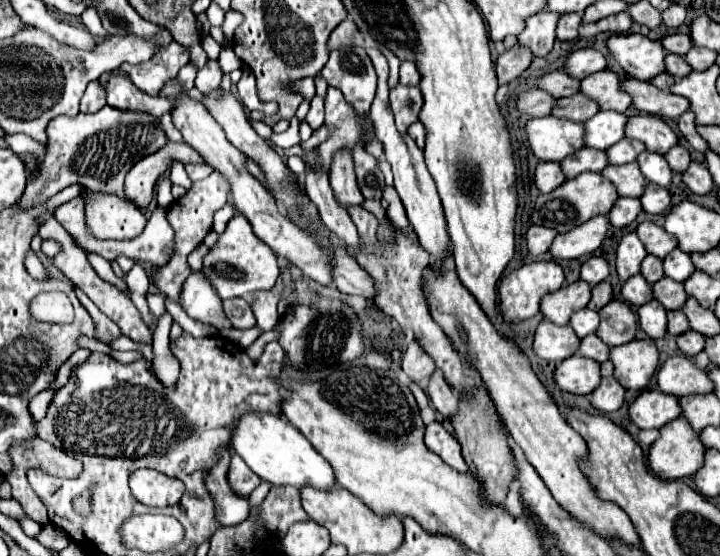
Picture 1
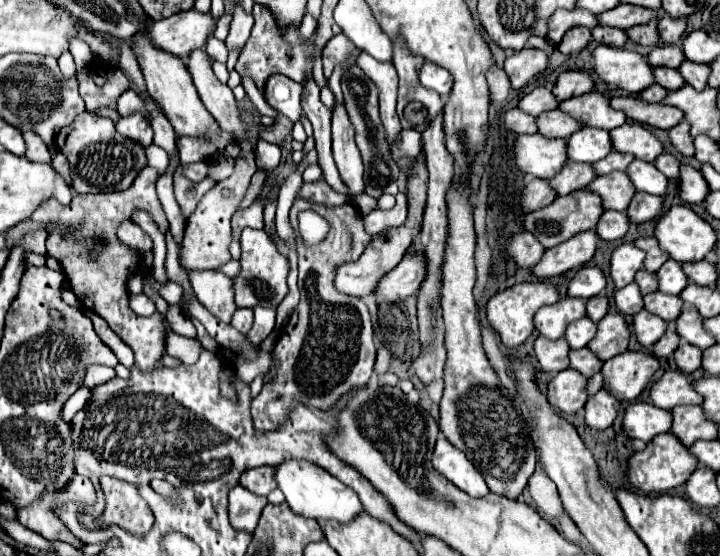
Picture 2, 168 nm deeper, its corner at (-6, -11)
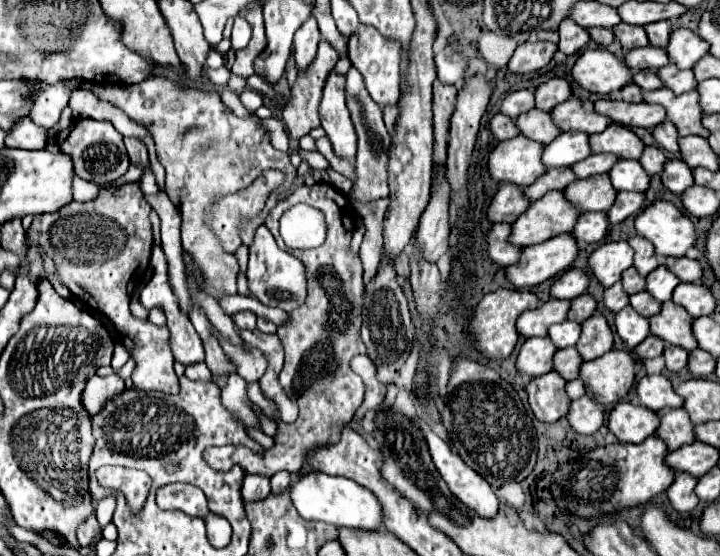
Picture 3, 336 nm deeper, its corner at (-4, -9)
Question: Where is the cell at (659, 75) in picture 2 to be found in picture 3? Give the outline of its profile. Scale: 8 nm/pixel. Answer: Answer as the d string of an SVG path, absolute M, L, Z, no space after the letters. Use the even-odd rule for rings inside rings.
M640 70L632 76L632 82L638 84L642 90L658 90L662 88L662 80L654 70Z

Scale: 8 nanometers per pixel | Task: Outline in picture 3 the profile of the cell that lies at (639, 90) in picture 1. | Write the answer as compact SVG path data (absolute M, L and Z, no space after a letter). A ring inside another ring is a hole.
M598 100L594 102L594 110L612 118L612 122L628 126L628 128L654 128L666 120L666 110L658 104L632 104L624 100Z

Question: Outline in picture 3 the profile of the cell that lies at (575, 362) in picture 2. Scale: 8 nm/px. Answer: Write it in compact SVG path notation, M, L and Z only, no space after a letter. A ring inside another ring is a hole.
M562 348L554 356L554 370L564 378L564 380L574 380L580 374L582 366L582 356L578 354L576 348Z

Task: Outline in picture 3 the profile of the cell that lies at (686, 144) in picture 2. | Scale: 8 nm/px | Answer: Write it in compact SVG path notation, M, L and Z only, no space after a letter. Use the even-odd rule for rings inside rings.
M662 122L660 126L654 128L654 138L658 142L660 148L668 150L668 152L678 152L678 130L674 130L674 124L672 122Z

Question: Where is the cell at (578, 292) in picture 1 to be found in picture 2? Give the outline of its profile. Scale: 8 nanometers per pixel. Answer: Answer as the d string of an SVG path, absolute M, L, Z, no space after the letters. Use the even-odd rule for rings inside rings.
M562 298L552 306L544 306L534 314L534 328L550 338L550 340L558 340L560 336L564 336L564 328L586 316L586 300L580 298Z

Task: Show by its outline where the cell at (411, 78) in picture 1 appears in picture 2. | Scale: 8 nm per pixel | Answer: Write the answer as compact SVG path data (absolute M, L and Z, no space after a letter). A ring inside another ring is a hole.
M424 62L422 72L420 72L420 82L426 88L436 90L442 96L444 102L446 102L450 90L452 90L452 74L446 68L442 68L438 64L432 64L432 62Z

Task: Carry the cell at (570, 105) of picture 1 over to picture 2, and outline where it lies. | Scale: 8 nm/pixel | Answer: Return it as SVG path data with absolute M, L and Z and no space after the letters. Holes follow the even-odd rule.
M560 110L542 112L540 116L536 116L536 124L538 124L538 132L546 138L568 138L572 136L572 132L582 128L578 120L572 120L572 116Z

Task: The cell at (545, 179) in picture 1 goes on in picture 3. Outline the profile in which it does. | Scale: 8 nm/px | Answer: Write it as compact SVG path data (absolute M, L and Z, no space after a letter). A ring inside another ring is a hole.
M502 184L496 196L490 202L488 218L492 222L508 222L512 224L522 212L530 208L530 200L526 198L524 190L514 184Z

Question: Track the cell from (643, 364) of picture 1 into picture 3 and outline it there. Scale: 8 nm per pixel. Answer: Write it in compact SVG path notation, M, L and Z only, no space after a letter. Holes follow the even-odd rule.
M610 350L596 360L584 362L580 378L586 384L586 392L598 404L616 404L634 386L636 360L626 350Z

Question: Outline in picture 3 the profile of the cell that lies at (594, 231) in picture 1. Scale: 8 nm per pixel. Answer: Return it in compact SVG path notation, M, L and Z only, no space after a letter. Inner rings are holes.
M574 234L554 236L538 246L526 246L518 264L506 268L506 278L516 288L530 288L564 272L578 256L578 240Z

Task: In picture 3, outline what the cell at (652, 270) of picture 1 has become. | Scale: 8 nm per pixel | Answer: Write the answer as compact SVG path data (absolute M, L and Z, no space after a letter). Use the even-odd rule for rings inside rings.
M632 266L632 268L624 270L624 274L622 274L622 284L624 284L624 290L626 290L628 294L636 294L636 292L642 292L642 290L646 288L646 278L640 276L638 270L634 270L634 266Z

